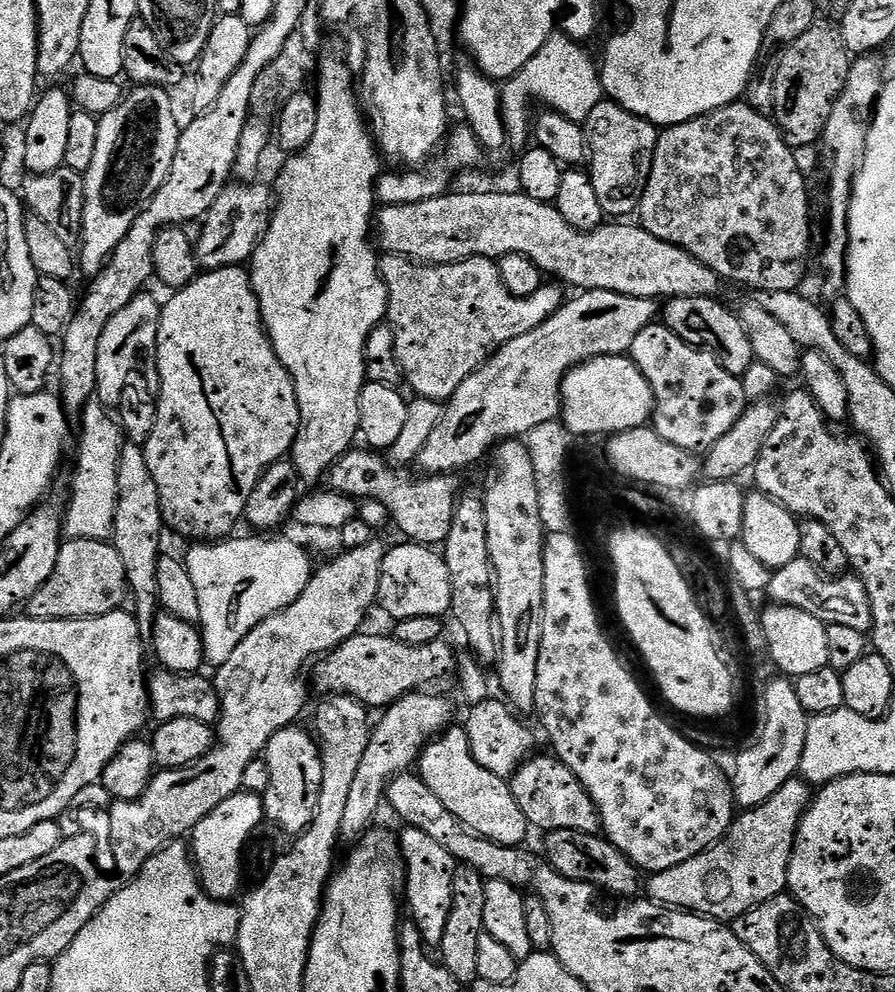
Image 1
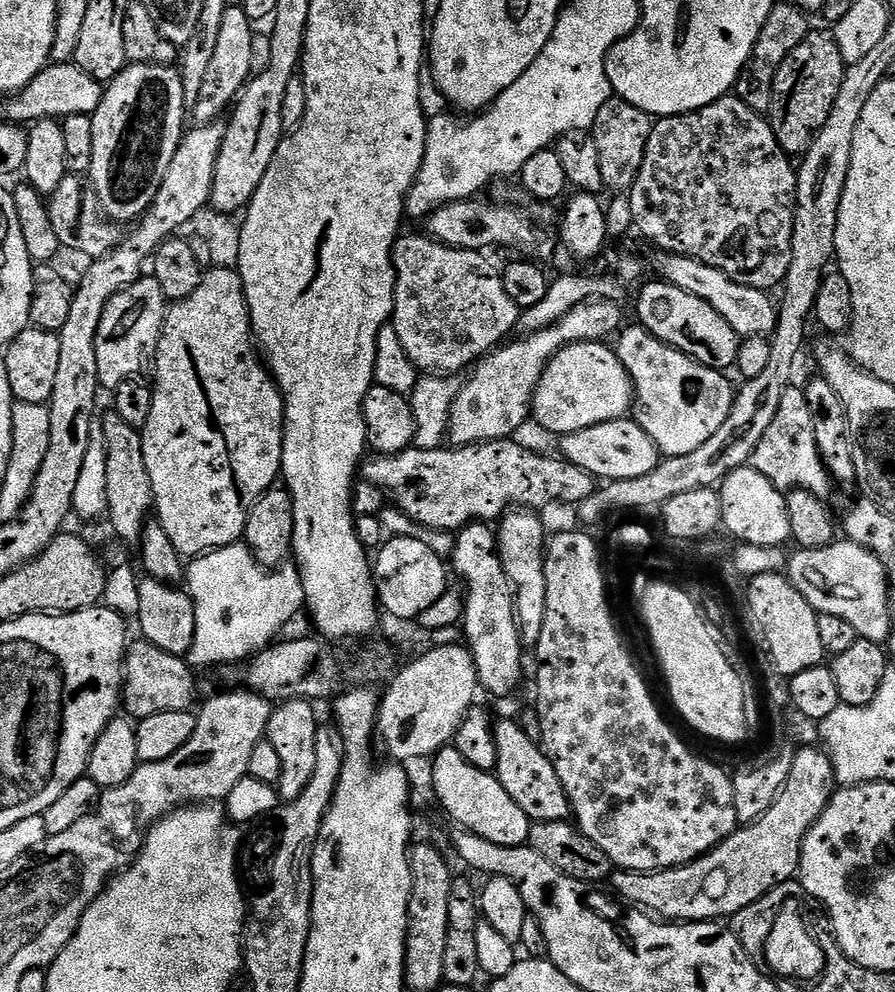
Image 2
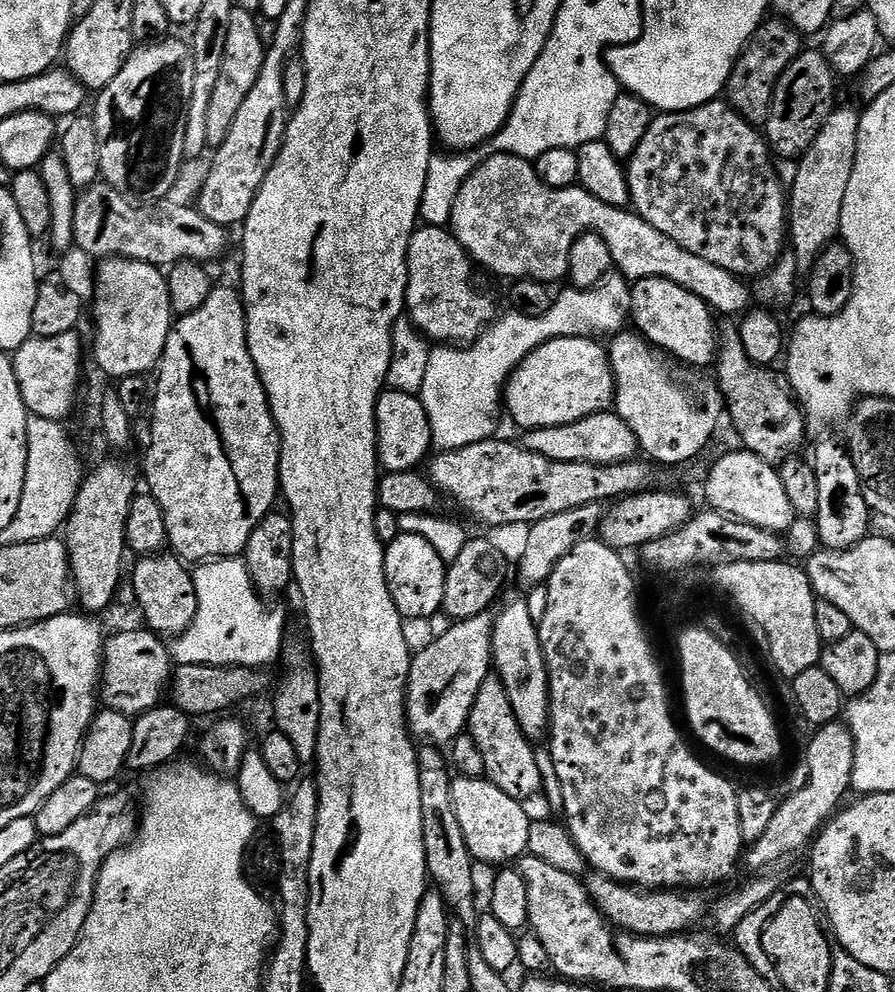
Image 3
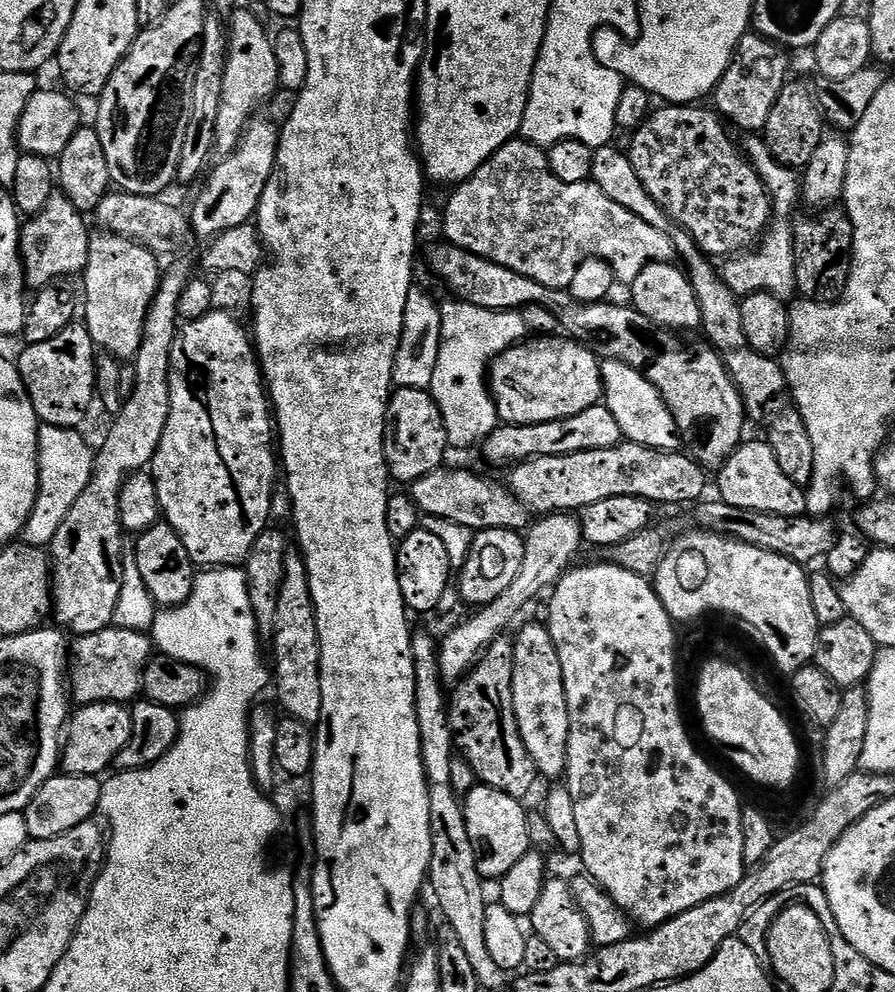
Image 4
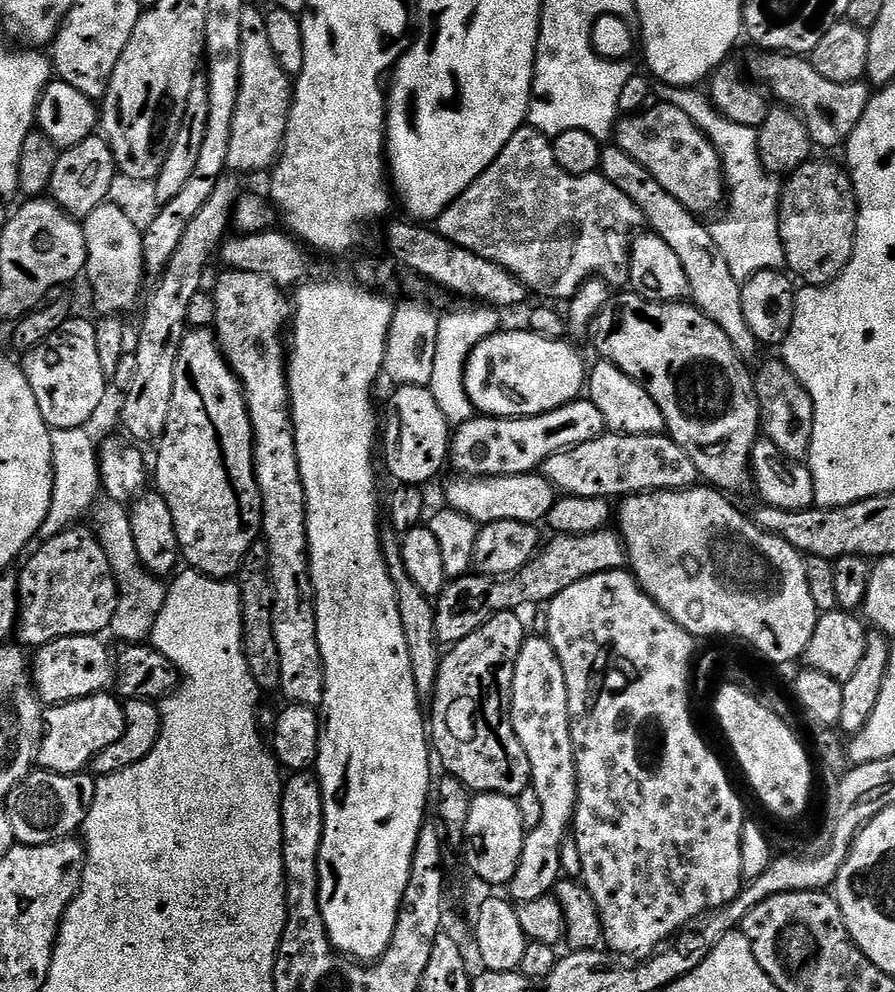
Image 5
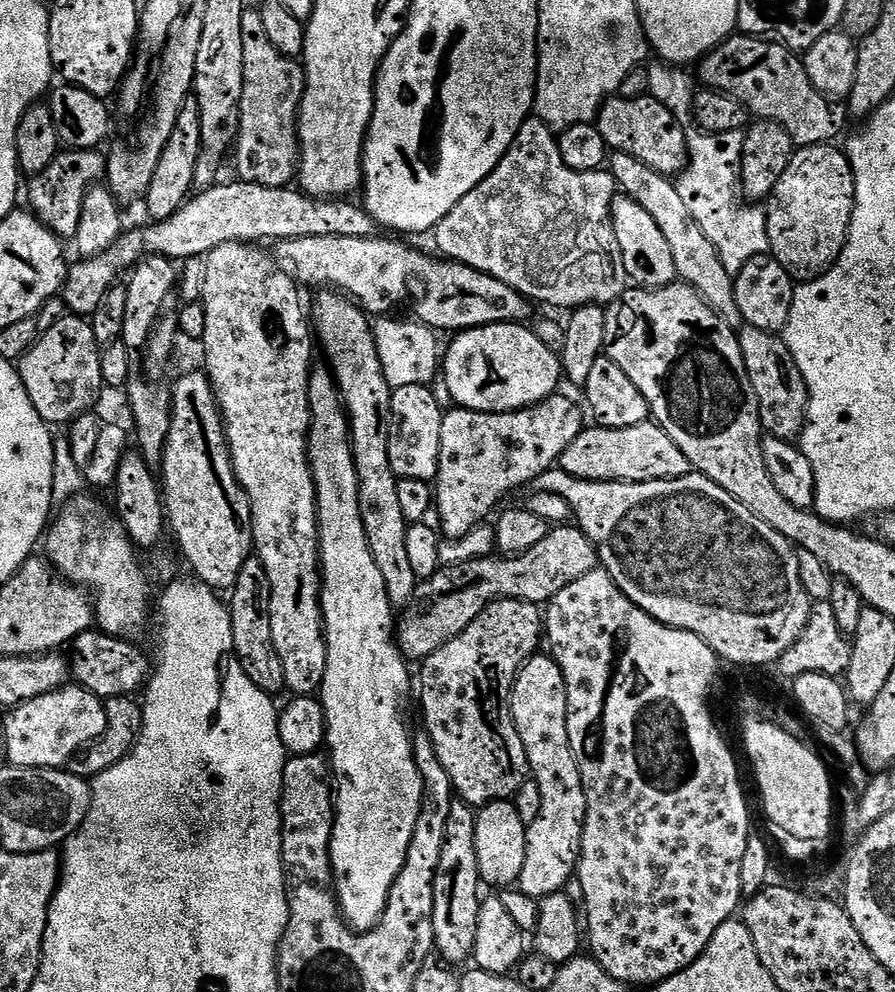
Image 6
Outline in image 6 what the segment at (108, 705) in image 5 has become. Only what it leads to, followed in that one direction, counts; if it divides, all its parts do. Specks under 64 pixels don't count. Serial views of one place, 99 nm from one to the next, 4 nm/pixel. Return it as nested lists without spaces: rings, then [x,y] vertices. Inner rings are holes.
[[[65,686],[16,705],[4,720],[7,763],[14,768],[64,768],[79,748],[85,748],[106,730],[104,706],[105,701],[79,686]]]

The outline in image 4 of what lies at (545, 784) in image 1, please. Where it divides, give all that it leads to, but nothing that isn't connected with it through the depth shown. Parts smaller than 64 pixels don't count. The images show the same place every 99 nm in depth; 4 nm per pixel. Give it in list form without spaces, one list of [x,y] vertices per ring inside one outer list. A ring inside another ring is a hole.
[[[504,639],[493,640],[492,645],[472,665],[464,679],[455,685],[456,693],[453,696],[451,693],[447,713],[455,747],[474,770],[477,781],[494,790],[524,798],[535,786],[536,780],[538,781],[538,773],[518,734],[512,701],[513,641]]]

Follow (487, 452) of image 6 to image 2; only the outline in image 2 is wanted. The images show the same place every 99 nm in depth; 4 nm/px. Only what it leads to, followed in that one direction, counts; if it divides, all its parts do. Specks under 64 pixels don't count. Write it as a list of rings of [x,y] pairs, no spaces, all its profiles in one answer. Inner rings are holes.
[[[632,418],[588,426],[586,430],[578,430],[574,434],[563,437],[559,444],[559,455],[563,459],[569,464],[586,470],[600,482],[642,478],[644,474],[653,472],[662,459],[650,434],[646,434],[646,430],[642,430],[642,426]]]

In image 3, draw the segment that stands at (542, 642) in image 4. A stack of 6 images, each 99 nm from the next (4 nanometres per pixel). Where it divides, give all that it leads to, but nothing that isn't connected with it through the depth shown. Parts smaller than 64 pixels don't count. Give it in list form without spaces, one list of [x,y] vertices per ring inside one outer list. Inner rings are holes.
[[[527,599],[510,601],[501,610],[500,617],[495,617],[492,625],[491,663],[494,665],[495,675],[499,676],[506,690],[506,698],[510,698],[510,706],[514,710],[520,729],[529,740],[543,741],[550,728],[548,671],[540,645],[540,629],[530,614]]]

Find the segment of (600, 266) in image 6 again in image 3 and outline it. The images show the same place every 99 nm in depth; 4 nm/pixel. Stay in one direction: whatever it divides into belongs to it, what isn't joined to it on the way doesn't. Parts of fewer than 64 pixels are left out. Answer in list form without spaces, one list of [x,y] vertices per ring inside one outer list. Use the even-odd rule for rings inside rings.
[[[496,152],[489,160],[481,159],[468,181],[462,186],[462,190],[458,190],[452,207],[450,231],[479,267],[481,264],[482,267],[489,268],[496,276],[509,276],[509,281],[512,282],[538,280],[549,286],[555,285],[555,280],[563,281],[567,277],[570,250],[574,242],[578,242],[582,234],[597,232],[606,242],[606,246],[610,246],[615,271],[623,274],[629,282],[646,278],[666,278],[682,286],[682,290],[690,290],[690,294],[702,298],[713,313],[720,315],[721,312],[724,318],[739,317],[747,313],[750,308],[750,288],[741,277],[722,270],[722,266],[706,262],[706,258],[698,258],[698,254],[690,254],[690,250],[682,250],[678,242],[654,230],[654,226],[650,226],[650,222],[646,222],[641,216],[637,216],[635,211],[606,206],[606,202],[598,202],[594,194],[579,186],[575,188],[546,186],[542,178],[538,178],[533,161],[523,160],[505,152]]]

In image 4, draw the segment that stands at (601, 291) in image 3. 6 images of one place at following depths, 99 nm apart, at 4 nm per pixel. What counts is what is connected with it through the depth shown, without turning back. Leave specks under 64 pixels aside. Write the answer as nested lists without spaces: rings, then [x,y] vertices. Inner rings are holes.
[[[449,299],[449,304],[446,302],[440,304],[440,317],[442,318],[442,338],[440,339],[440,349],[438,350],[438,366],[434,366],[434,378],[432,379],[431,393],[434,402],[438,406],[438,410],[442,410],[442,422],[446,426],[446,434],[448,435],[449,445],[453,449],[468,448],[471,444],[479,445],[485,437],[490,435],[495,428],[501,423],[501,418],[496,413],[496,402],[490,391],[489,381],[486,379],[486,367],[495,356],[506,351],[507,348],[513,348],[514,345],[521,343],[529,335],[528,327],[524,321],[523,315],[519,311],[514,312],[499,312],[498,310],[482,310],[482,306],[470,306],[465,300]]]

